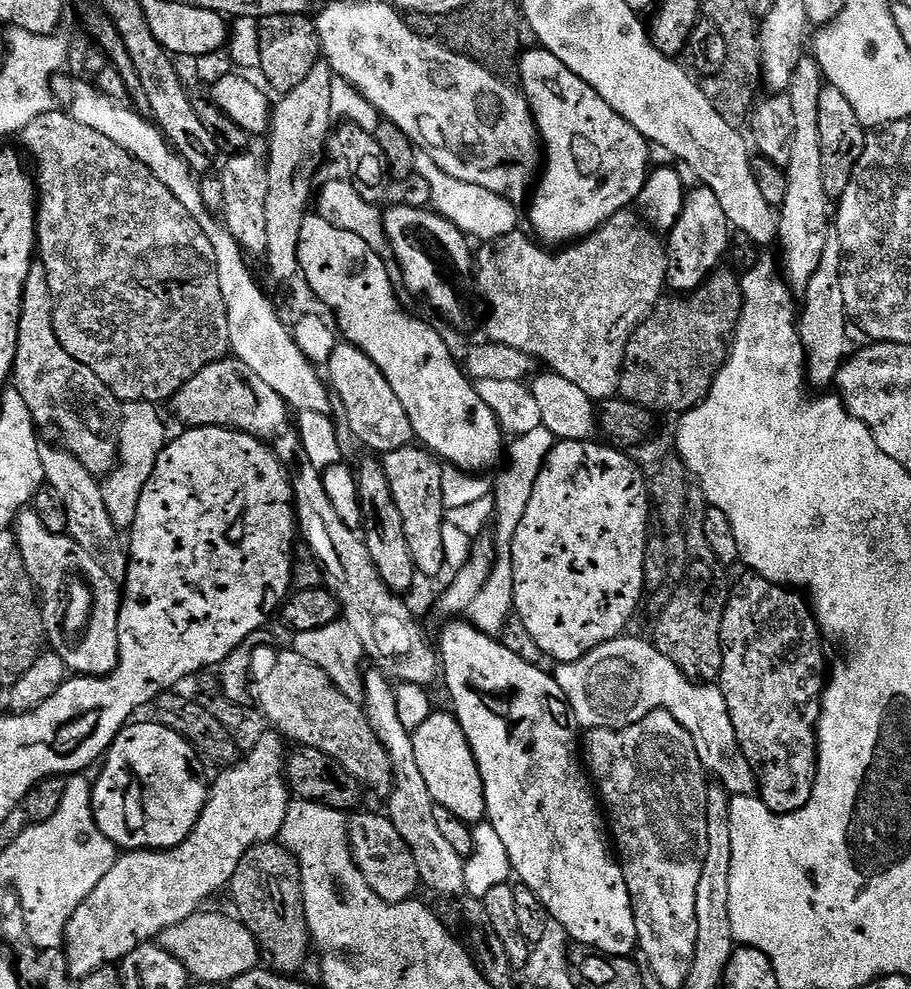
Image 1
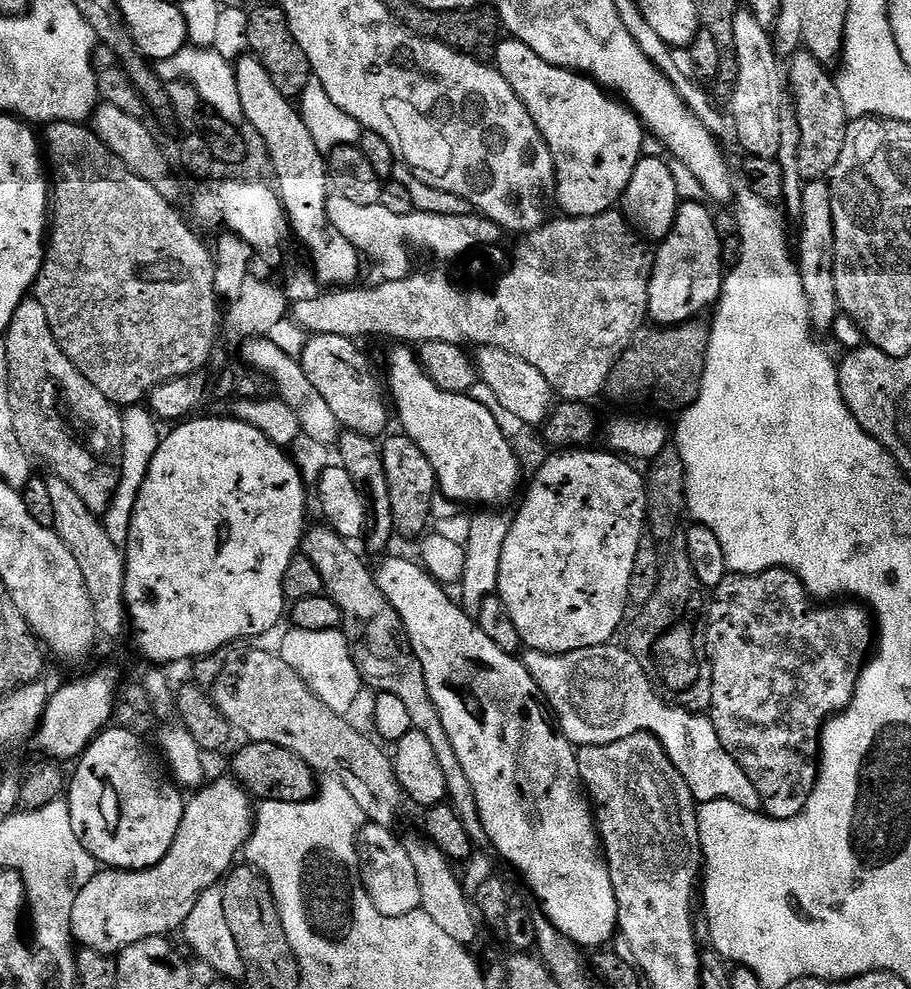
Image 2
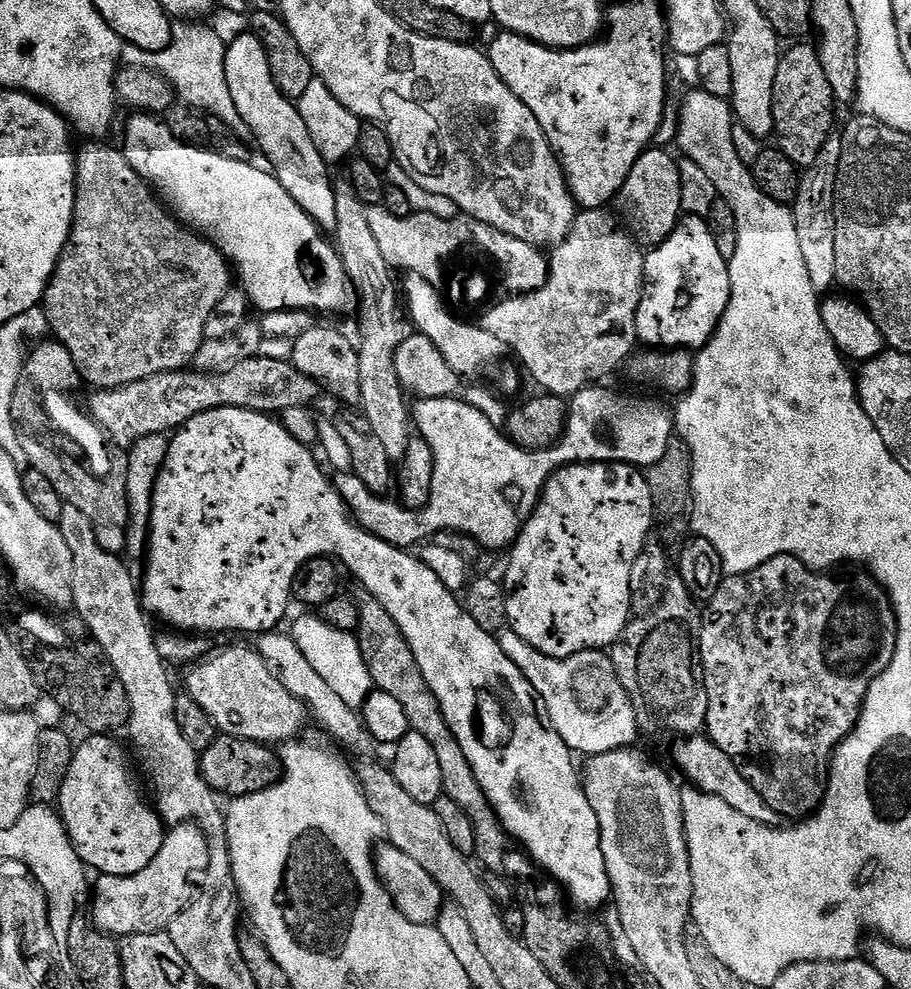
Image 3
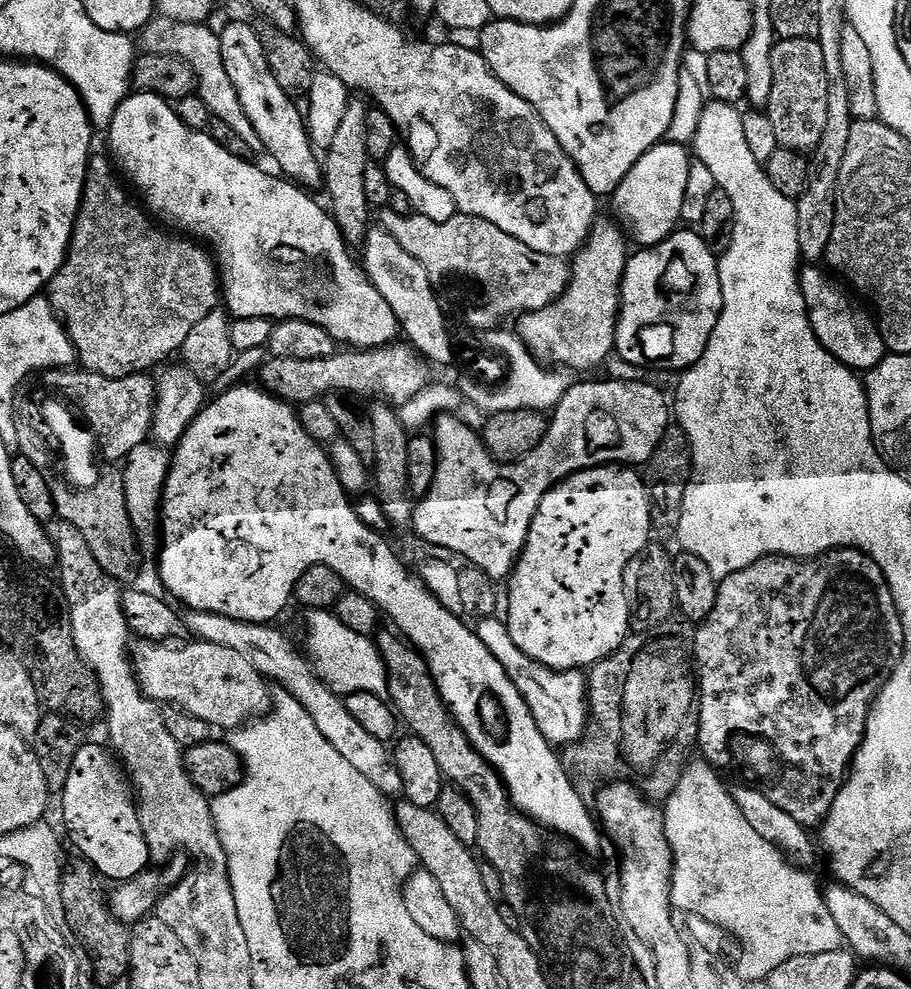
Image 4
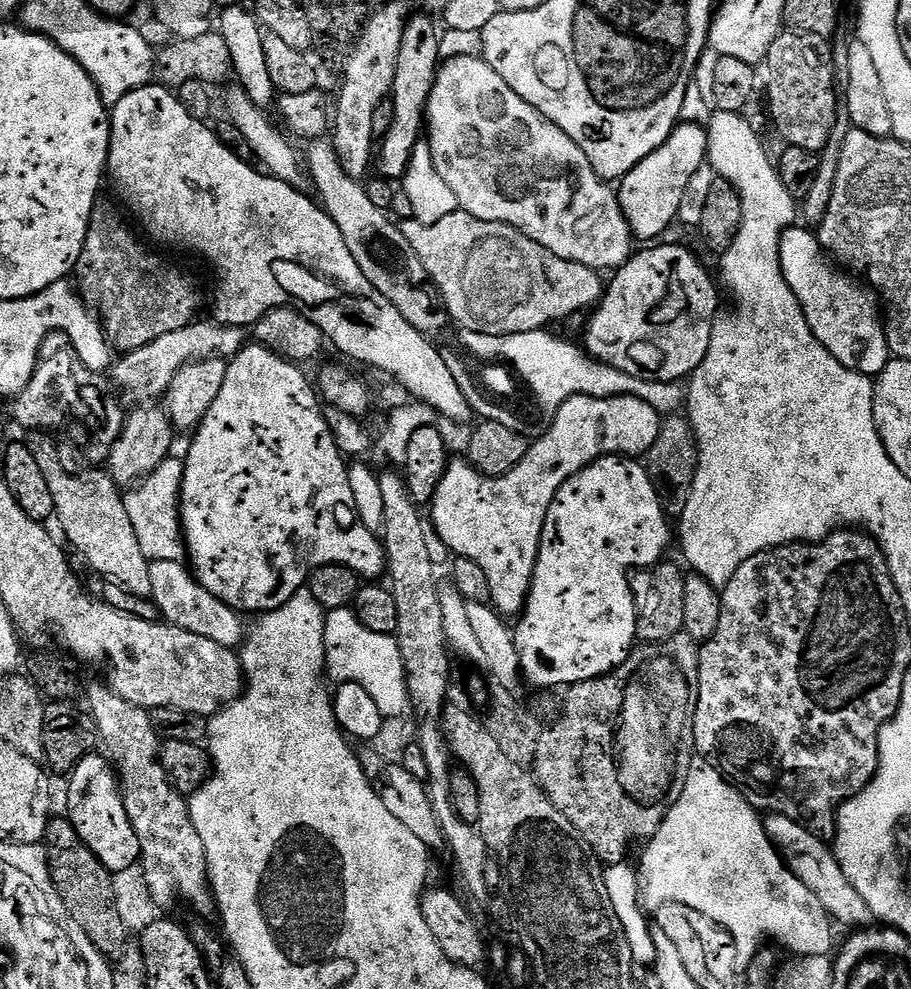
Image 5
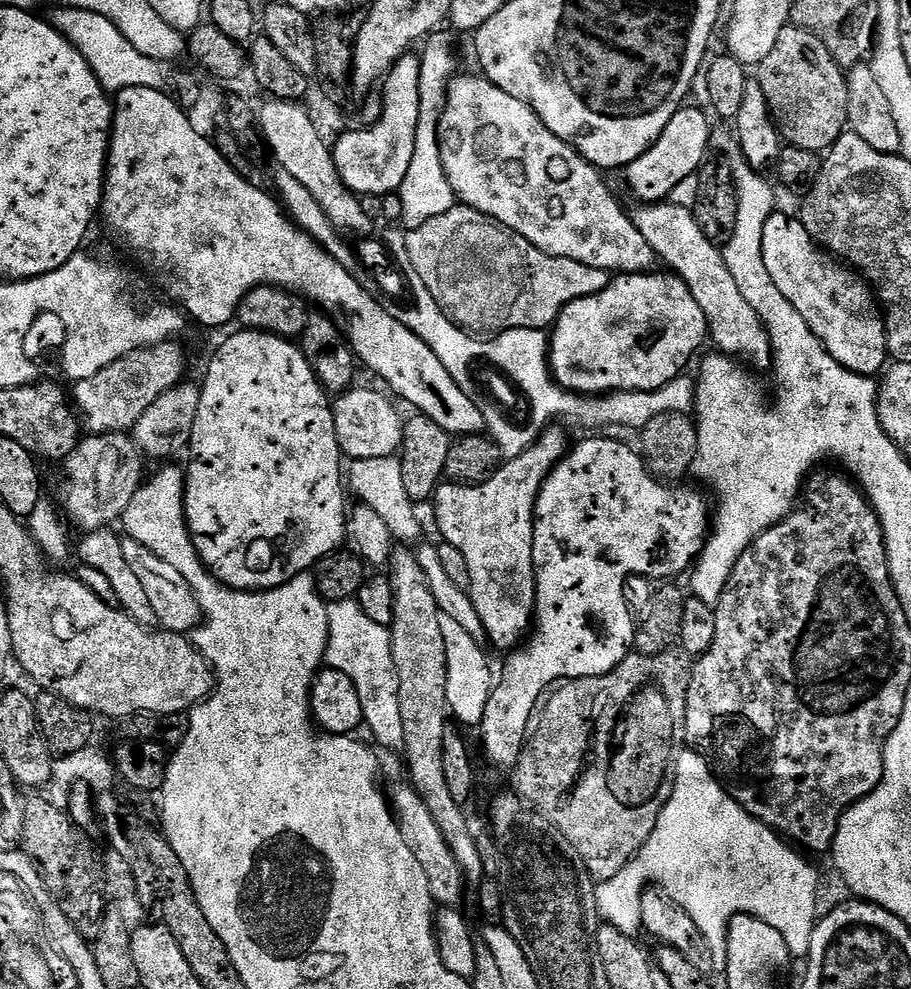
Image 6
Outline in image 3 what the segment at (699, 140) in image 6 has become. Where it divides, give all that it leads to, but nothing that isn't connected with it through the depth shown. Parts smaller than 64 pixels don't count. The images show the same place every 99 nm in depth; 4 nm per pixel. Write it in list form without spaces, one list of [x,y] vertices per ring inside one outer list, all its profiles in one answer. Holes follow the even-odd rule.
[[[645,149],[636,160],[614,201],[627,231],[635,237],[637,243],[648,248],[661,244],[676,228],[682,214],[677,161],[668,153],[654,149]]]

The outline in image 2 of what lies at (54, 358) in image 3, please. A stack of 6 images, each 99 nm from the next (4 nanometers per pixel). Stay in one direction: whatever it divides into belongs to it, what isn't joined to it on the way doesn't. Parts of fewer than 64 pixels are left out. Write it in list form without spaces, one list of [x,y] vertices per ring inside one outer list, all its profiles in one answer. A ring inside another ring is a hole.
[[[27,297],[19,304],[14,318],[4,333],[9,370],[9,402],[13,416],[13,428],[18,442],[31,459],[44,462],[59,483],[71,486],[79,498],[97,516],[105,515],[109,502],[120,480],[117,465],[108,468],[98,462],[97,455],[82,446],[69,432],[60,414],[60,380],[62,368],[68,372],[70,360],[58,346],[54,332],[47,321],[46,310],[37,297]]]

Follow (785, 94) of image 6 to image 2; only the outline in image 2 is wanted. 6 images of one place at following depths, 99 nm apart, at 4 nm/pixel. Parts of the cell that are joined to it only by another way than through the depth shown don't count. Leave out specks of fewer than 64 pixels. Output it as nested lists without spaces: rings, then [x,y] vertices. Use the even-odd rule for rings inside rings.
[[[799,50],[791,55],[790,63],[792,65],[787,65],[786,68],[786,84],[790,89],[790,103],[797,110],[800,131],[800,147],[796,152],[796,160],[805,181],[818,180],[827,177],[838,162],[842,146],[846,142],[850,119],[833,73],[828,73],[829,69],[818,58],[814,58],[814,54]]]

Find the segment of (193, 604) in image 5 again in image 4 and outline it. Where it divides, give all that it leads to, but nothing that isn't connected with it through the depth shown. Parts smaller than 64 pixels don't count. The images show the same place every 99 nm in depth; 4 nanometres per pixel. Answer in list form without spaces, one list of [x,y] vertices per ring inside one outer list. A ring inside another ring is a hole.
[[[189,611],[183,619],[189,633],[197,641],[226,646],[226,650],[238,650],[238,654],[242,654],[242,658],[246,658],[246,662],[250,662],[250,666],[254,666],[260,676],[269,682],[280,684],[278,686],[283,691],[298,698],[310,718],[314,718],[318,730],[322,730],[326,742],[330,742],[330,746],[334,746],[334,750],[338,750],[338,754],[342,754],[342,758],[346,758],[346,762],[350,762],[350,766],[354,766],[354,770],[358,770],[358,774],[362,774],[362,778],[370,781],[385,797],[399,797],[403,793],[402,778],[394,767],[394,756],[389,745],[374,738],[374,734],[367,732],[354,719],[347,703],[321,680],[309,657],[292,645],[292,640],[286,633],[279,632],[272,624],[247,624],[213,612]]]

